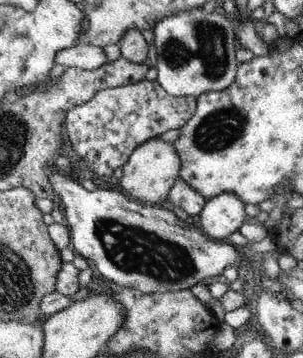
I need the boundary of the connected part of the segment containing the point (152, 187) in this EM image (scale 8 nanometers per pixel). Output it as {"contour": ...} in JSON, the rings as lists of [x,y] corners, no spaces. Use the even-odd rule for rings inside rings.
{"contour":[[[159,136],[143,142],[143,145],[139,145],[134,150],[130,160],[122,166],[121,188],[127,196],[137,200],[139,204],[164,205],[169,190],[171,190],[181,172],[182,160],[179,158],[179,152],[175,150],[175,146],[171,142],[163,142],[163,140],[157,140],[157,138]]]}

